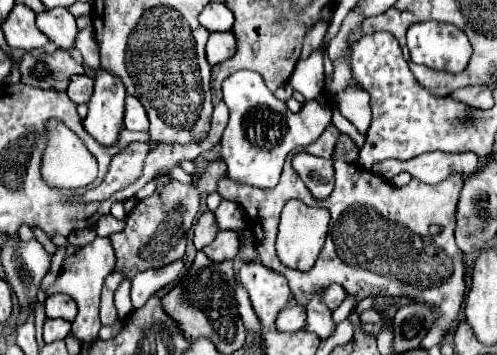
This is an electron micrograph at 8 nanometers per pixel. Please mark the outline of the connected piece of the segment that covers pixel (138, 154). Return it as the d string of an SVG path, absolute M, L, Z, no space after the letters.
M134 142L121 153L117 153L115 159L111 159L111 165L103 183L83 195L75 195L75 201L103 201L111 197L115 191L133 183L141 175L141 167L147 151L149 151L147 143L138 145L138 142Z

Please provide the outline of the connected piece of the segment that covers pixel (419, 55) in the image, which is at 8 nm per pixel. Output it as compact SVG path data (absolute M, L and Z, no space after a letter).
M429 21L429 23L411 25L407 29L407 47L409 47L409 55L413 63L427 65L431 69L443 69L449 73L461 73L463 69L467 69L471 59L471 43L467 35L451 23Z

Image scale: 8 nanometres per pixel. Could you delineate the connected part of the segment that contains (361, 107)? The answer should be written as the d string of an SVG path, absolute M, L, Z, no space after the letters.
M345 57L341 61L333 61L333 75L325 95L327 101L335 103L345 119L349 119L361 133L367 133L371 123L369 93L355 85L351 63Z

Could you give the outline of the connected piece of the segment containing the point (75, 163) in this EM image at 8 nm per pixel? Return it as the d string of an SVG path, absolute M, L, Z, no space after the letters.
M49 121L47 127L49 127L49 145L45 149L43 169L41 169L45 183L61 189L79 189L93 183L97 179L97 161L87 151L83 141L59 121Z

